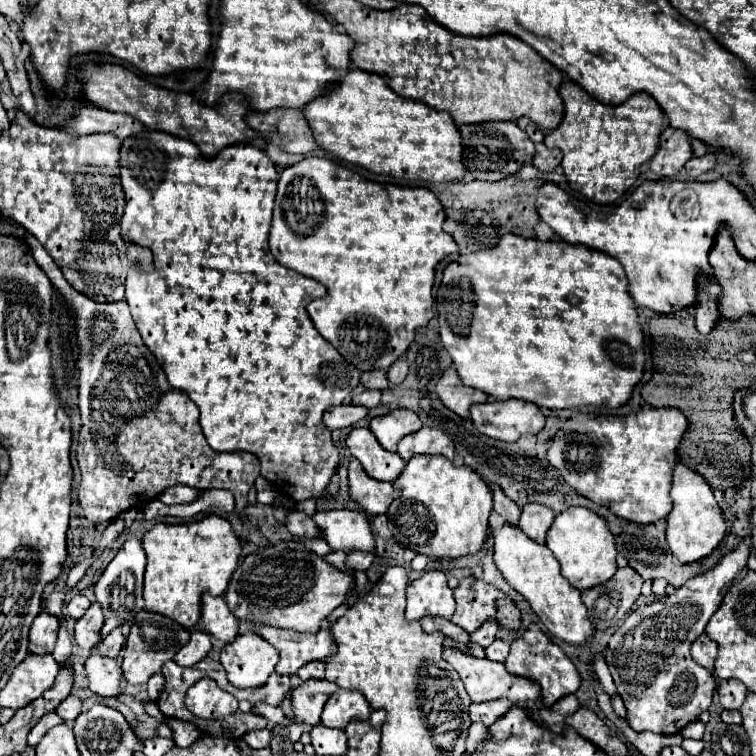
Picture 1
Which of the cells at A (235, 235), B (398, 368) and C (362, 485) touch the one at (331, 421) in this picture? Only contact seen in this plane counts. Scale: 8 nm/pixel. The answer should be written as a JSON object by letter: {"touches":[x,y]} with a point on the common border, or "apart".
{"A":{"touches":[323,414]},"B":"apart","C":"apart"}

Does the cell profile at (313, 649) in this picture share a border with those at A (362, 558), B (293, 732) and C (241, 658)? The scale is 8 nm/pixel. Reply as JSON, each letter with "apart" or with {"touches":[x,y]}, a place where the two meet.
{"A":"apart","B":"apart","C":{"touches":[272,646]}}

